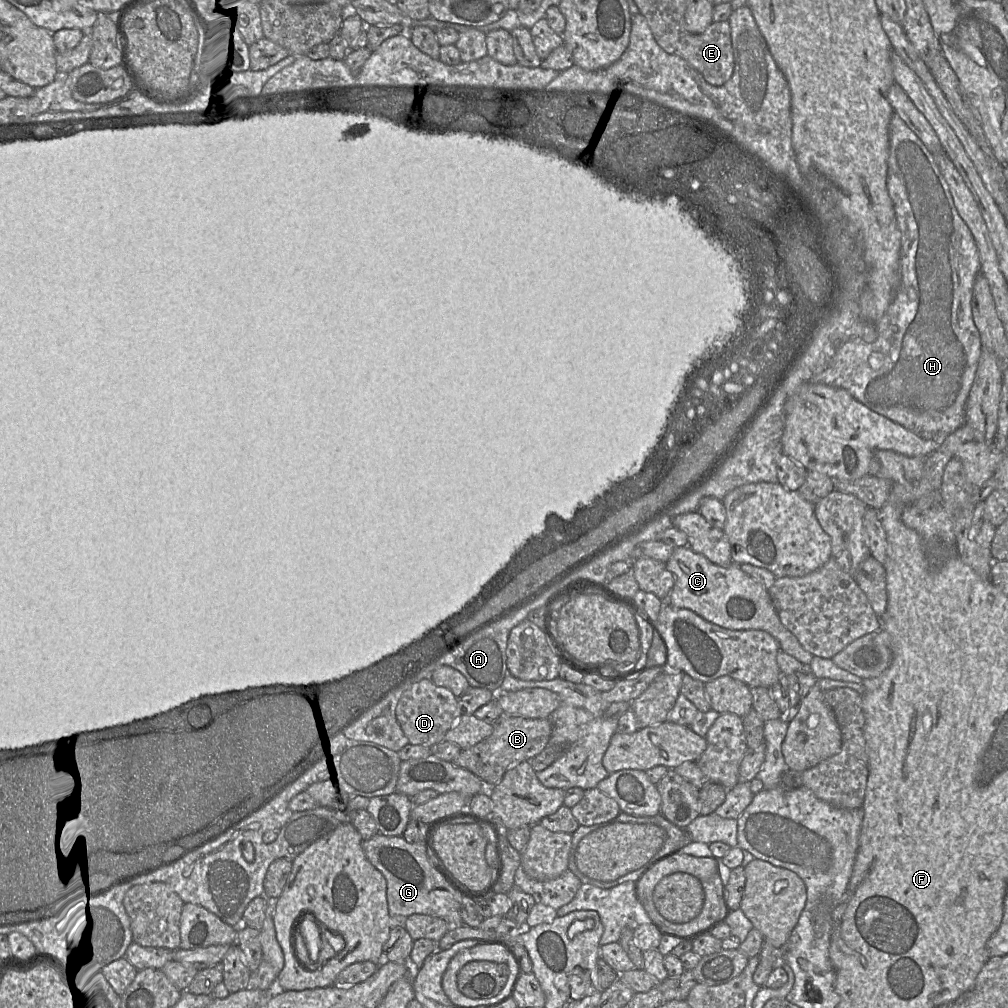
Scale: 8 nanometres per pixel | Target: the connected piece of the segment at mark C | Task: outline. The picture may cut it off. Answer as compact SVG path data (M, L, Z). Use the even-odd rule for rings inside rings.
M685 546L675 548L671 557L666 562L666 566L675 576L675 584L668 595L667 603L674 607L690 609L705 620L727 629L757 629L766 631L778 641L782 651L795 657L804 665L811 663L813 654L805 650L795 635L783 625L773 606L768 589L762 583L745 573L739 564L732 562L729 566L720 566L711 562L704 555Z

